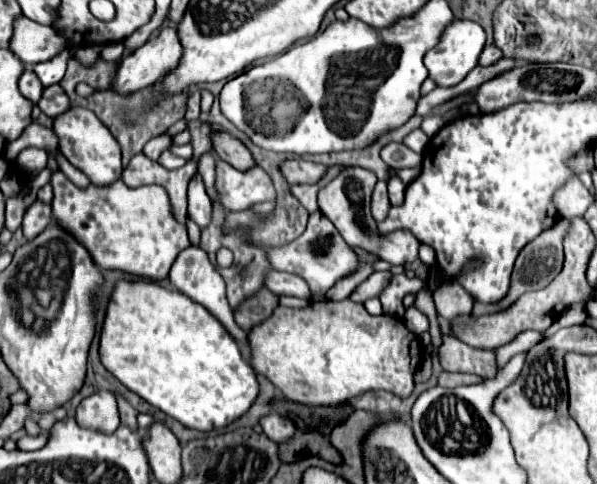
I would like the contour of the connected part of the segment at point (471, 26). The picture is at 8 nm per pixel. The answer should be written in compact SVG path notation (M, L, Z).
M455 18L447 30L443 30L443 38L439 38L439 46L433 46L425 54L425 66L429 76L437 82L437 86L455 86L459 84L479 62L479 54L485 46L485 30L481 24L465 18Z

